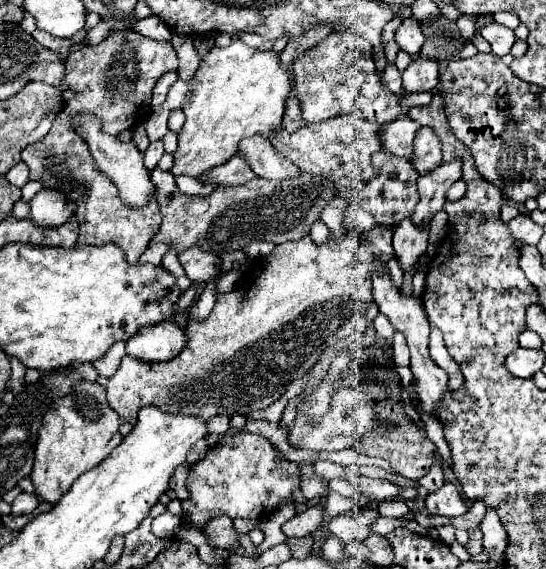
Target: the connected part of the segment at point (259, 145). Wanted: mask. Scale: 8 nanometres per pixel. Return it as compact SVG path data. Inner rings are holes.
M252 135L252 139L242 139L236 155L246 159L246 163L258 177L286 179L298 175L298 167L294 167L290 159L280 155L278 149L274 149L270 139L266 139L264 135Z

